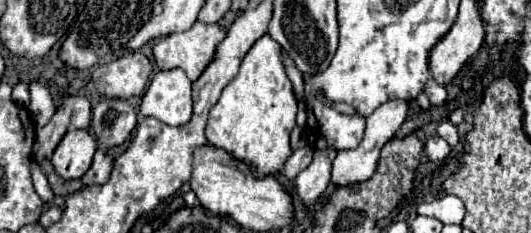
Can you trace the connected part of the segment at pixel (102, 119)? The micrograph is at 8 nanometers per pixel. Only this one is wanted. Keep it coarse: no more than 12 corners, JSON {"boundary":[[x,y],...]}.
{"boundary":[[126,100],[94,106],[96,142],[124,144],[136,126]]}

